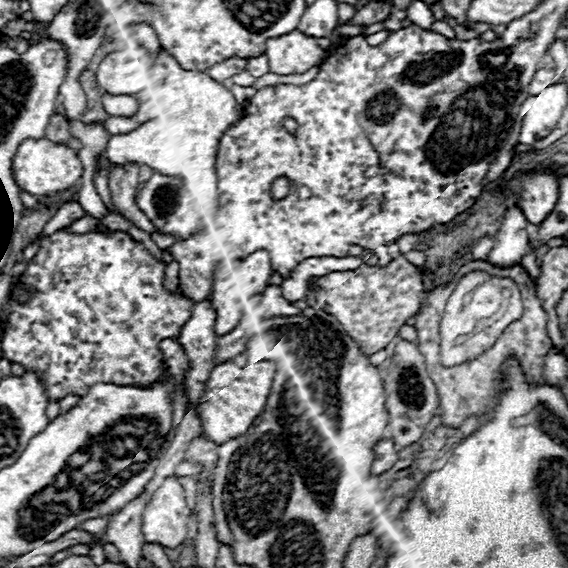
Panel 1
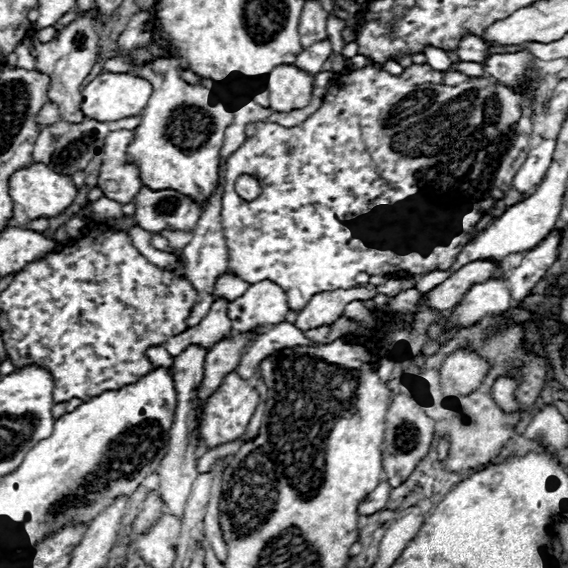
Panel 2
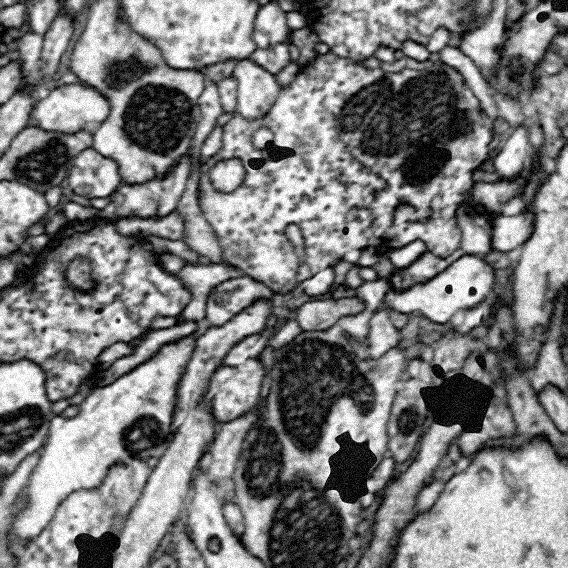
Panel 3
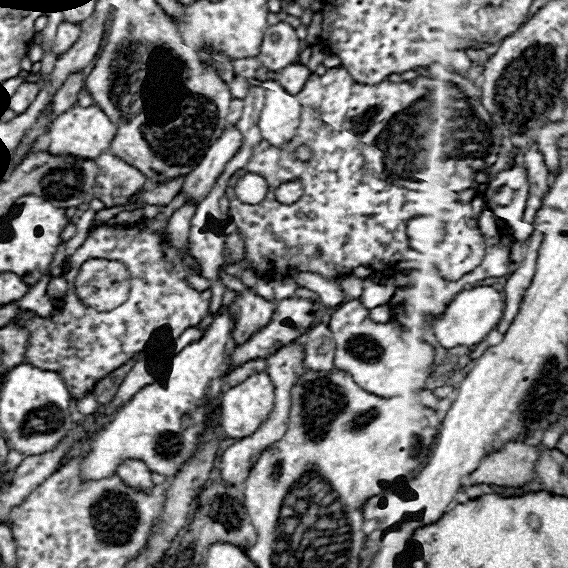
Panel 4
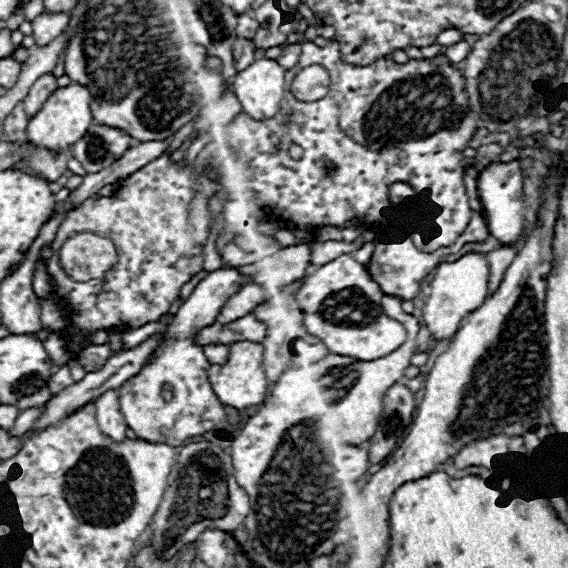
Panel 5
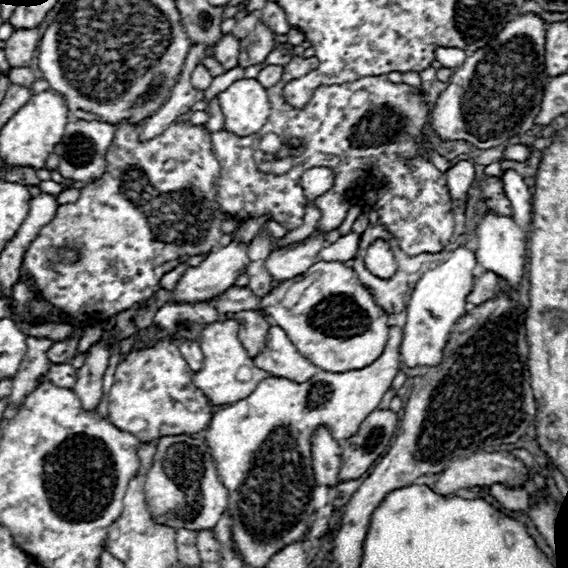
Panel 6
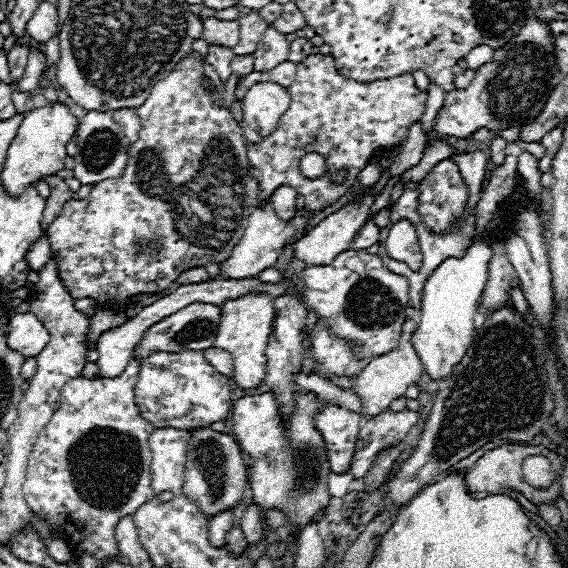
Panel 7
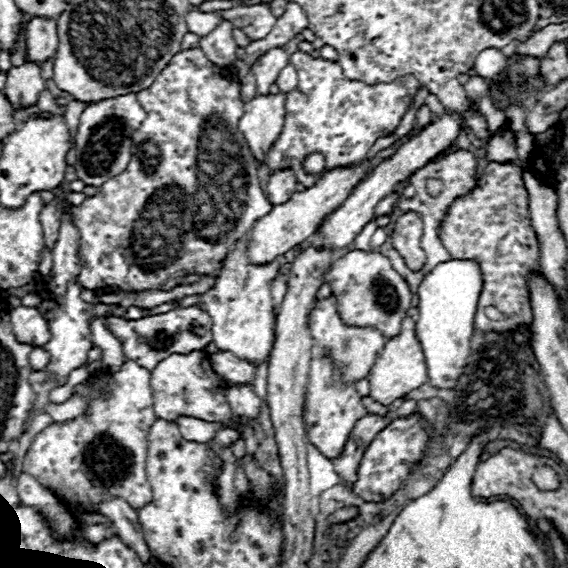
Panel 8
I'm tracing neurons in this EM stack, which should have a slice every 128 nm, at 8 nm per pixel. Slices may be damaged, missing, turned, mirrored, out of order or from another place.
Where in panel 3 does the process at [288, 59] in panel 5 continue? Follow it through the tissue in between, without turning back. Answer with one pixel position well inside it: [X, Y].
[272, 60]

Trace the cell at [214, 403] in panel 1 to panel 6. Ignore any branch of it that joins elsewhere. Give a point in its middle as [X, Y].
[229, 374]

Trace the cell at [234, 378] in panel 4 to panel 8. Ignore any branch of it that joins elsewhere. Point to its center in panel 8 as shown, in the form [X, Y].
[225, 364]

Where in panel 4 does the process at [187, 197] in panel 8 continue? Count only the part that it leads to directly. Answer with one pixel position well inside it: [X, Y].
[83, 345]

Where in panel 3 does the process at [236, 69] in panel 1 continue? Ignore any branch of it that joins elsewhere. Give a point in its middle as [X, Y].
[215, 72]

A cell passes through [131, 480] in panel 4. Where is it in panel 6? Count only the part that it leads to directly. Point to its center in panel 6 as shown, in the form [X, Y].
[89, 388]

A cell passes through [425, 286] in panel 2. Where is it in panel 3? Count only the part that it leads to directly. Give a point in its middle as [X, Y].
[399, 257]

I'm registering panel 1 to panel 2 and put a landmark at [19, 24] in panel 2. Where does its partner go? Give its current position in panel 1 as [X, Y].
[22, 9]

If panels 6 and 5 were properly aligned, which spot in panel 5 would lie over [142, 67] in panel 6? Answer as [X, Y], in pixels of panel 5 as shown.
[161, 69]

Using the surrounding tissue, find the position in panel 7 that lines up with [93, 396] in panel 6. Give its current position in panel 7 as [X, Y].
[114, 393]

